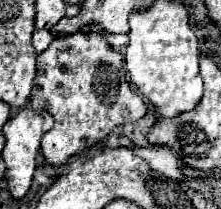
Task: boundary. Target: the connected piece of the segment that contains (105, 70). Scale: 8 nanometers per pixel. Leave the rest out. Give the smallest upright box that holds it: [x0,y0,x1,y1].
[30,31,146,167]

